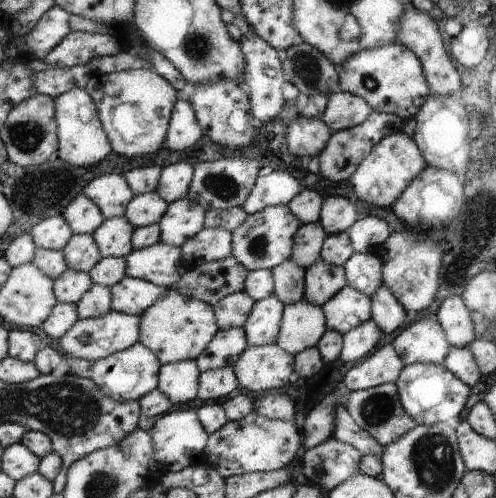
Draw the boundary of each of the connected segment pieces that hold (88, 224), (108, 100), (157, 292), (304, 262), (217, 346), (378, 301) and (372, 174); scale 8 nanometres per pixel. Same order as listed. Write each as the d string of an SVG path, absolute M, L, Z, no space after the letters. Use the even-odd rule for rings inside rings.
M85 192L71 202L64 216L74 233L78 235L83 233L96 235L102 224L107 222L102 208Z
M136 69L92 75L87 89L101 109L102 122L116 153L132 158L148 156L167 146L173 112L180 98L179 90L158 71Z
M130 277L113 288L113 310L144 317L171 290L151 281Z
M320 222L302 223L301 229L296 235L296 246L293 248L292 260L309 270L321 259L321 251L327 236Z
M244 328L222 329L205 354L199 357L200 369L204 372L235 367L247 347Z
M383 283L372 297L371 320L377 322L381 332L392 334L404 324L406 312L392 294L391 289Z
M404 132L392 133L374 145L370 154L362 160L358 170L350 177L350 184L360 201L381 208L392 208L424 168L425 158L417 148L414 138Z

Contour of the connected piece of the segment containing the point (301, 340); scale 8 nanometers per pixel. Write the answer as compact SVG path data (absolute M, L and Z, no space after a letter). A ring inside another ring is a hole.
M307 299L284 306L277 344L296 356L308 348L317 347L328 331L324 309Z

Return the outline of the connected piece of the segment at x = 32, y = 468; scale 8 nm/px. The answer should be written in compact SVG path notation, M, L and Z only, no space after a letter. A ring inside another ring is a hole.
M17 443L6 450L3 471L17 482L41 471L43 459L31 452L23 443Z

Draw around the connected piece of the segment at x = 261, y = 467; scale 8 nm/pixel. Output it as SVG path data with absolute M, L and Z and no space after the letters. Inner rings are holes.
M255 411L238 422L231 421L222 431L211 436L207 449L208 464L216 468L227 480L234 475L271 472L286 469L294 460L302 440L294 421L268 419Z

